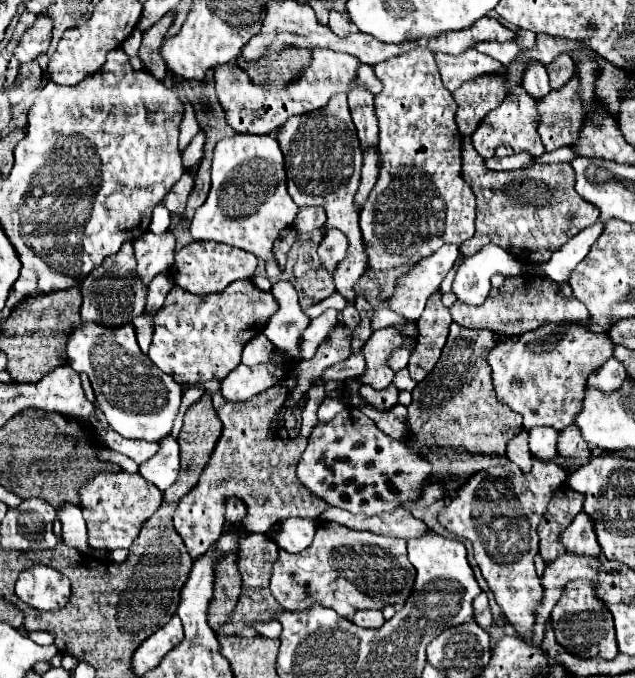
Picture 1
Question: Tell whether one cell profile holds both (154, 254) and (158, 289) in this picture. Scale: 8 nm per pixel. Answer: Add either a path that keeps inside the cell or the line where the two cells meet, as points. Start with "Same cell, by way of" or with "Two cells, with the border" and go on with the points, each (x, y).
Two cells, with the border (148, 284), (151, 283), (151, 280), (154, 279), (154, 277), (158, 276), (158, 273), (167, 272)

